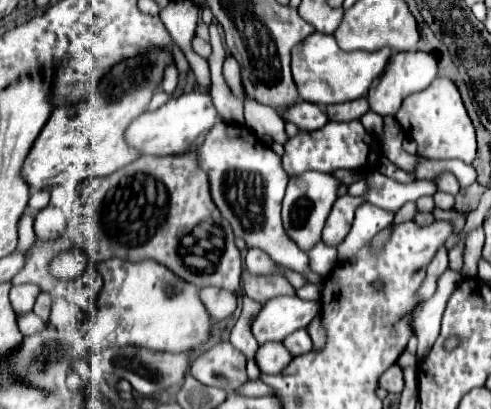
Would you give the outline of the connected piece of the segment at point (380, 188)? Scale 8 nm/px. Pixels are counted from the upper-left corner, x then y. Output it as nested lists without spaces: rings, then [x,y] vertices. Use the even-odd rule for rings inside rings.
[[[369,172],[365,176],[369,180],[369,192],[365,198],[375,204],[377,208],[397,212],[405,202],[417,200],[421,196],[433,196],[437,192],[435,184],[429,180],[415,180],[411,184],[399,184],[381,172]]]

